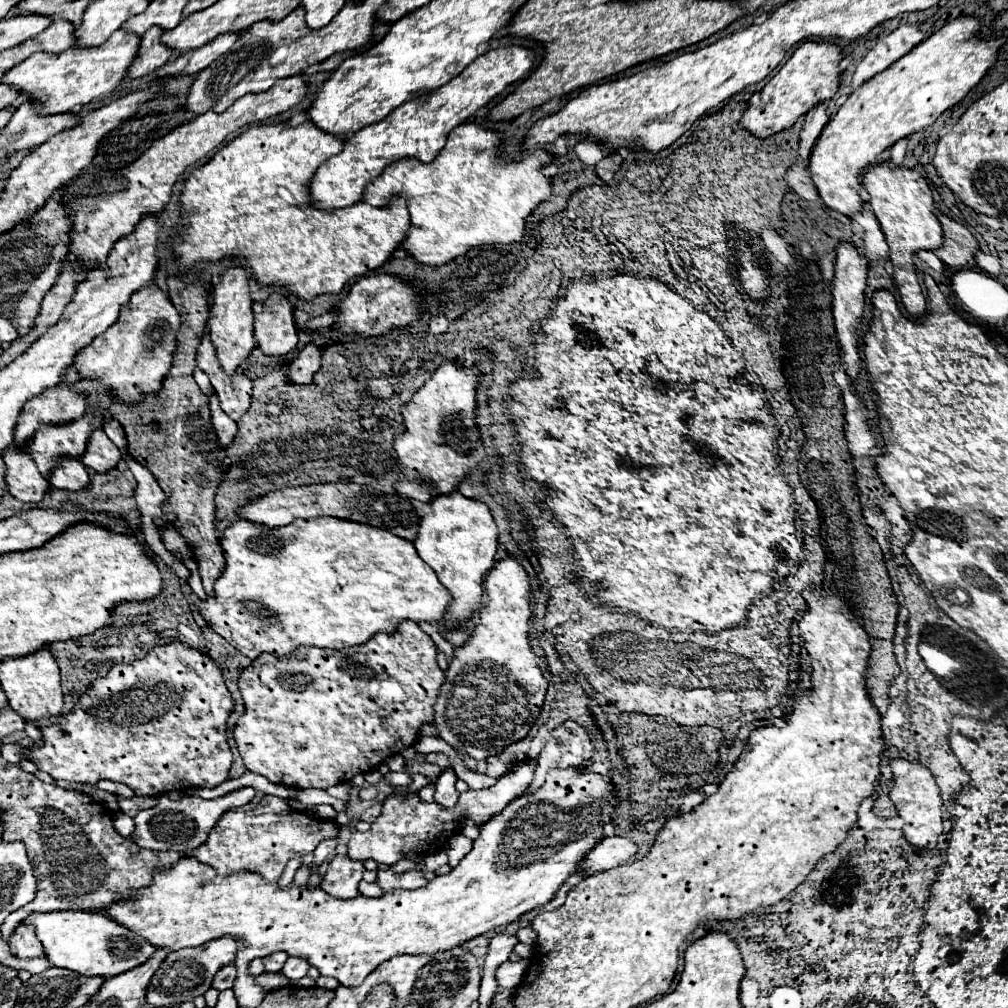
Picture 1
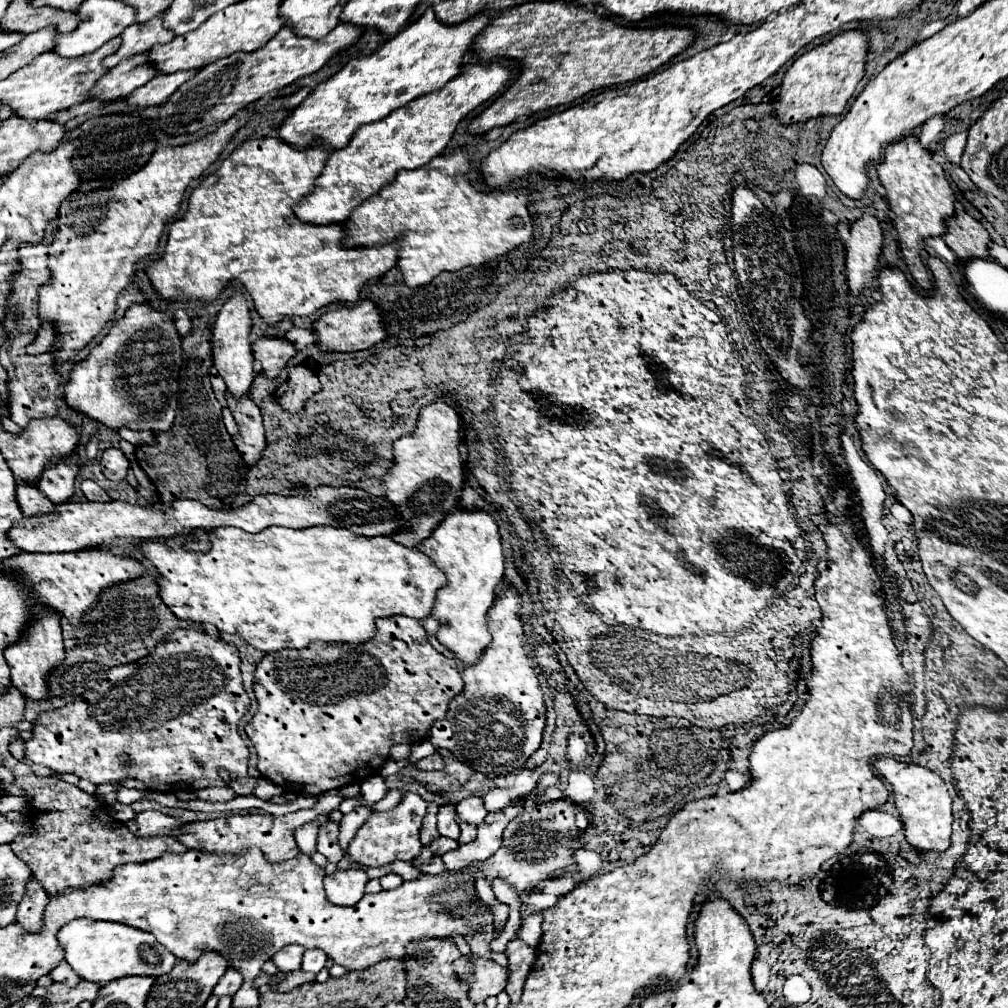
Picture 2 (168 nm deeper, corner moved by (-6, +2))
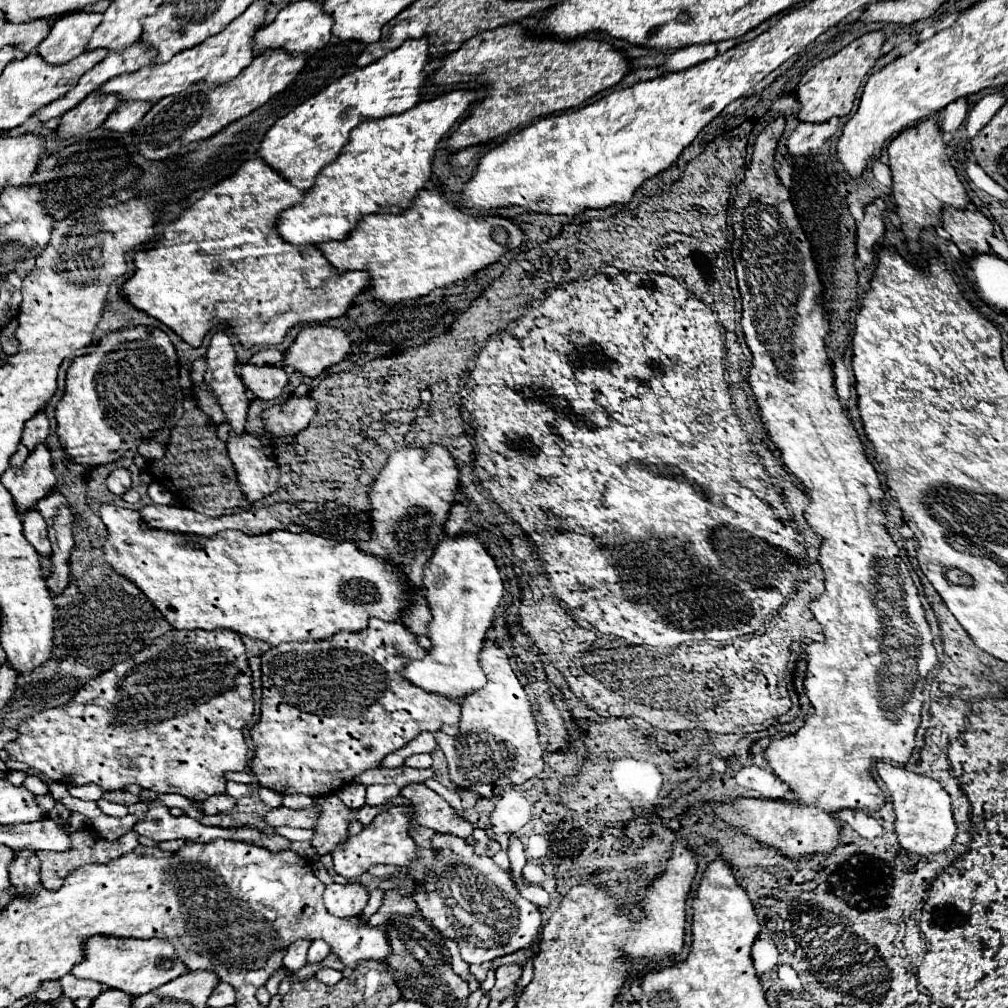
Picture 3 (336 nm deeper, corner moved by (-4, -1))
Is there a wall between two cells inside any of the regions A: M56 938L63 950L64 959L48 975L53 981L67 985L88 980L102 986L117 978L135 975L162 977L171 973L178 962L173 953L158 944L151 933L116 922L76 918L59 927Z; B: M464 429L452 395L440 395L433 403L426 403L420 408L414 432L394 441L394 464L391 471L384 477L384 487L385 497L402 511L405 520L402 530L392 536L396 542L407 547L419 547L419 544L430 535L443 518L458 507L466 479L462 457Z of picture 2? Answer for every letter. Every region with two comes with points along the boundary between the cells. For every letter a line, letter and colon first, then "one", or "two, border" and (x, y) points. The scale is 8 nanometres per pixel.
A: two, border (64, 959), (72, 969), (82, 979)
B: one

